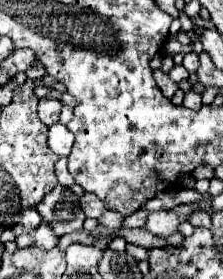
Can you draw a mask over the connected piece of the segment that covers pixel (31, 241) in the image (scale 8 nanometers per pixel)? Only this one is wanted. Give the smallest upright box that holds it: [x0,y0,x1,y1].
[16,221,58,249]

